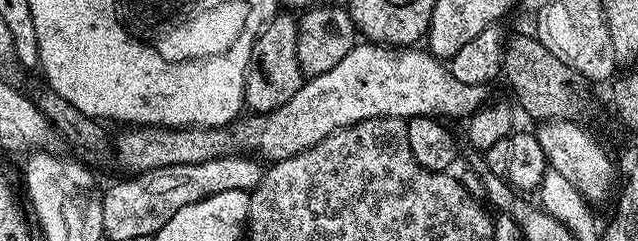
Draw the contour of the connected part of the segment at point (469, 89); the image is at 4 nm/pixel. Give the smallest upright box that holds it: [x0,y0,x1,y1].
[115,41,490,173]

